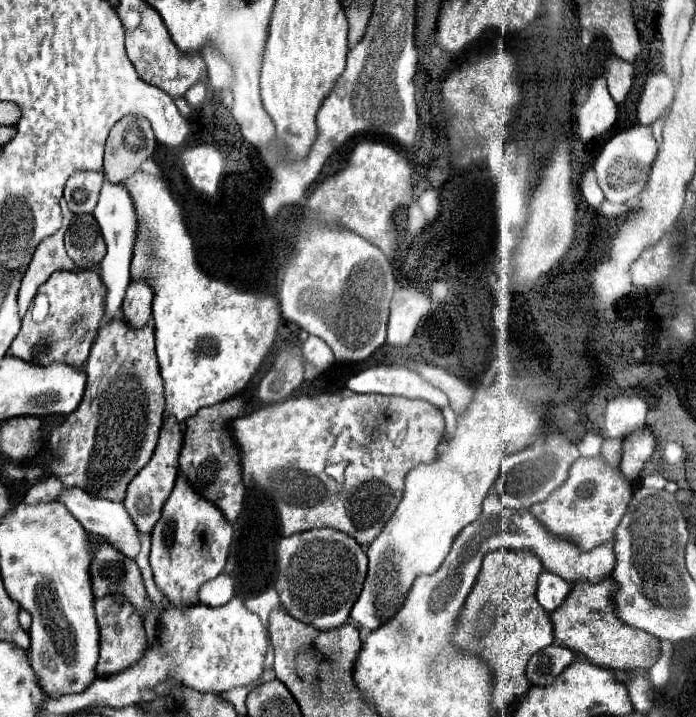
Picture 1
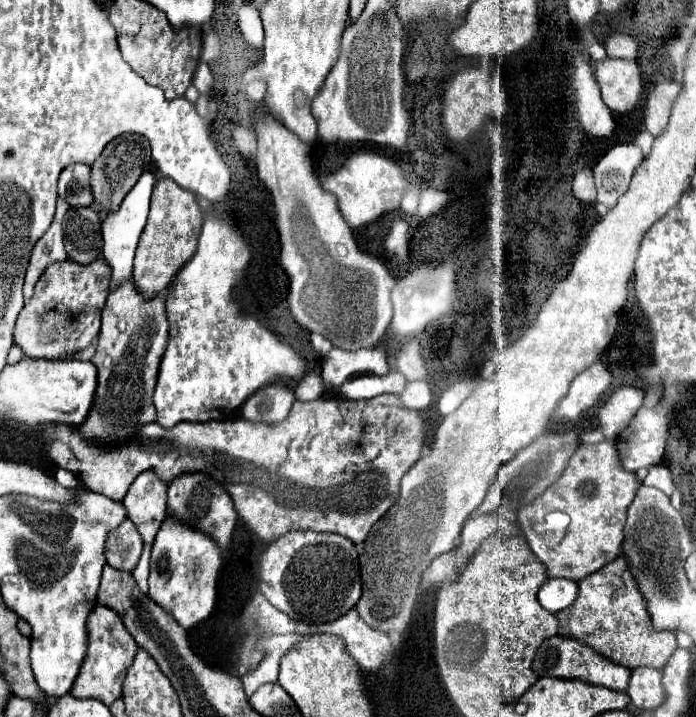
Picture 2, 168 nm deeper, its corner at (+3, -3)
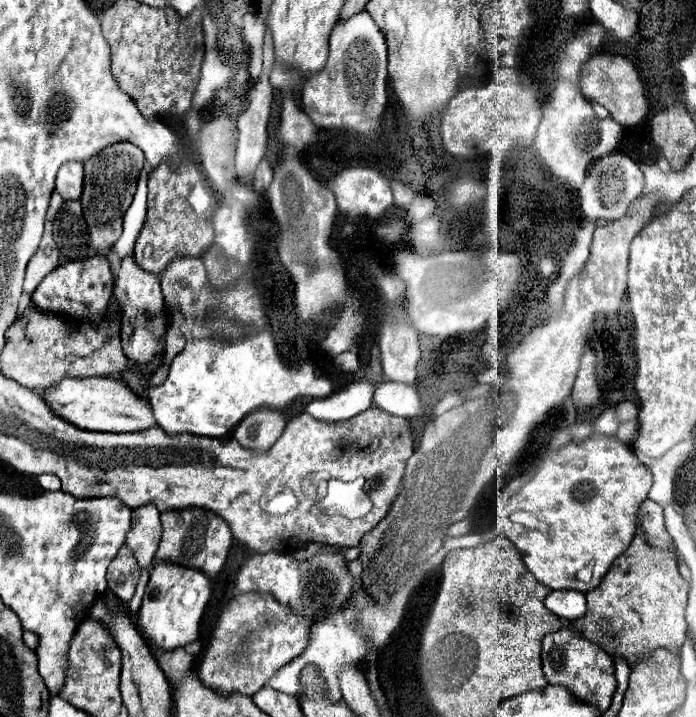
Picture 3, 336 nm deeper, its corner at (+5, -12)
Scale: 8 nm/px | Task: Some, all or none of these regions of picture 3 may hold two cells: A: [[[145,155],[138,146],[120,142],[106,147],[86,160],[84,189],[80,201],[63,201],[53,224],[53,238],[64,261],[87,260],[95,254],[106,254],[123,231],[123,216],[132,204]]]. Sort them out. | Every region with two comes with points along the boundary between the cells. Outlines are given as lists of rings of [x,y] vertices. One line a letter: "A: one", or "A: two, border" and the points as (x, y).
A: two, border (80, 201), (82, 215), (90, 238), (90, 245), (96, 253)

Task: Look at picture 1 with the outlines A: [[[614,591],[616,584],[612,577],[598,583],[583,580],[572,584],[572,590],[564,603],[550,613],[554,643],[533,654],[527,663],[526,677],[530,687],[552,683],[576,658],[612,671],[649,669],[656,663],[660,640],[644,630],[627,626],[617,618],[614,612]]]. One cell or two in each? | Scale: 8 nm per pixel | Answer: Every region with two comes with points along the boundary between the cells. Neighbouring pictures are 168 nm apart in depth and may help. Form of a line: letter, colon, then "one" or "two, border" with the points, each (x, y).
A: two, border (554, 643), (556, 642), (564, 647), (568, 647), (577, 657)

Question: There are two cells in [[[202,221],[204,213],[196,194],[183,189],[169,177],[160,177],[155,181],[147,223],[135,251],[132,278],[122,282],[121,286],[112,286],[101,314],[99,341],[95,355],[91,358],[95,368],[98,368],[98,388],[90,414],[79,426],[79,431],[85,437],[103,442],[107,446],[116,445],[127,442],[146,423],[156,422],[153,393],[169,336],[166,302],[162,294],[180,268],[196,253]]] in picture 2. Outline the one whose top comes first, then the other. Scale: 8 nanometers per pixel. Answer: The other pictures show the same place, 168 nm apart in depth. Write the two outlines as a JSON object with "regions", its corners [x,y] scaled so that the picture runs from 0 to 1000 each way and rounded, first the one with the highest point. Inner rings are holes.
{"regions":[[[[230,247],[223,252],[211,311],[194,350],[188,388],[207,413],[233,411],[259,374],[276,361],[283,349],[290,308],[293,297],[282,271],[263,264],[243,247]]],[[[182,389],[174,399],[161,399],[145,438],[145,462],[138,491],[131,499],[136,513],[141,513],[141,541],[129,577],[114,594],[114,601],[122,609],[148,616],[154,622],[167,621],[182,616],[210,590],[224,589],[220,548],[243,469],[237,425],[233,411],[207,413],[194,399],[193,389]]]]}

